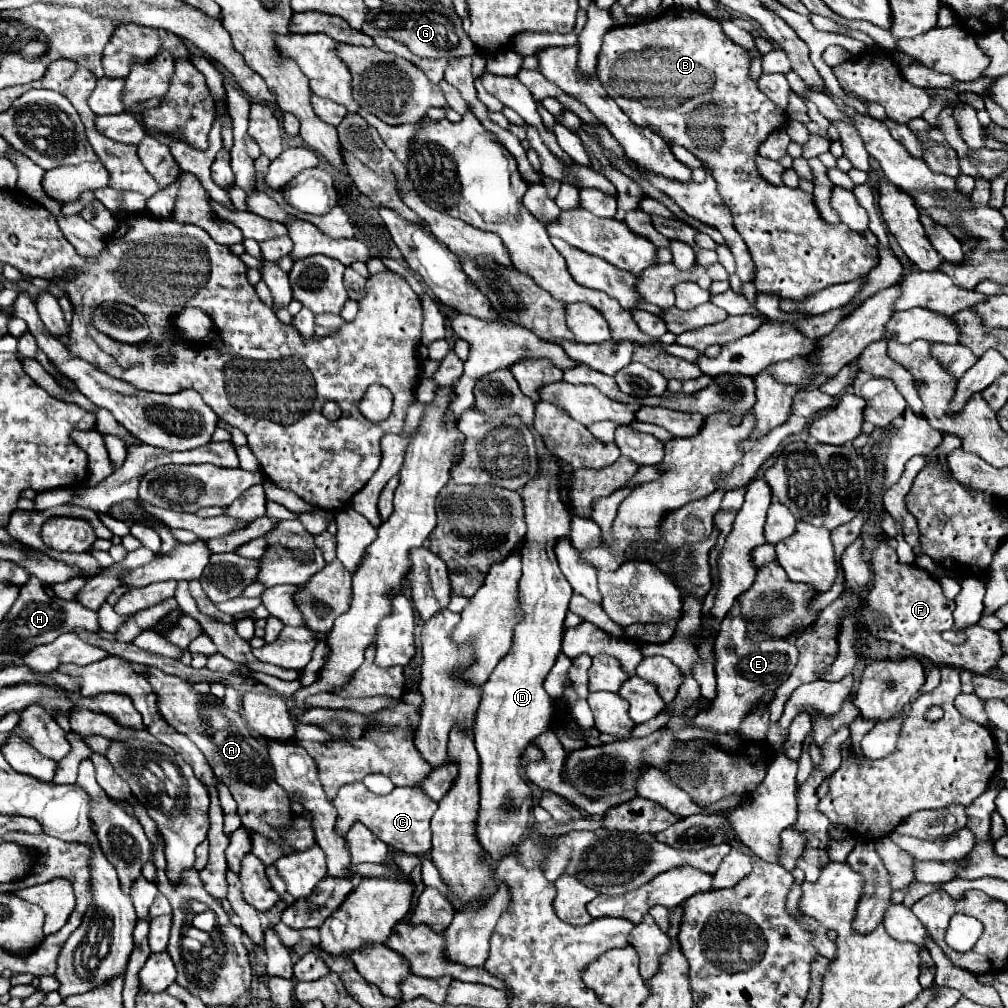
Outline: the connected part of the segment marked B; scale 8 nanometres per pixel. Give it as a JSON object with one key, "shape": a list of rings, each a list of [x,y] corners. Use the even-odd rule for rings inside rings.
{"shape":[[[671,8],[653,20],[617,26],[605,34],[597,64],[597,78],[601,80],[607,94],[617,100],[619,108],[637,126],[651,128],[667,144],[679,144],[691,150],[713,172],[717,192],[723,204],[729,208],[733,216],[733,226],[745,240],[753,262],[757,252],[753,284],[759,292],[775,292],[779,298],[803,300],[809,294],[819,292],[827,286],[857,280],[865,276],[873,268],[873,264],[877,264],[877,248],[869,246],[859,232],[845,228],[845,224],[825,222],[813,202],[813,196],[799,188],[777,188],[757,172],[753,160],[757,156],[759,144],[773,130],[781,128],[787,118],[757,88],[757,82],[749,78],[749,52],[743,50],[739,44],[731,42],[723,34],[717,20],[707,18],[701,12]],[[693,116],[709,116],[709,120],[717,116],[713,132],[721,136],[721,148],[713,148],[713,152],[701,152],[701,148],[693,144],[693,136],[689,136],[689,120],[693,120]]]}

